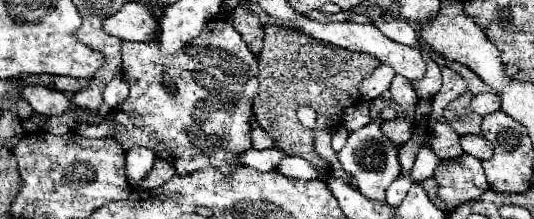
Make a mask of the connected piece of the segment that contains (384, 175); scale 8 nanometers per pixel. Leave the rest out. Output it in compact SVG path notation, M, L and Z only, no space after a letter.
M387 106L377 120L371 120L365 128L351 132L347 138L345 148L339 152L339 162L341 166L353 174L357 188L363 196L367 196L369 200L377 200L377 202L385 202L385 190L387 186L399 176L401 164L399 164L399 150L391 146L391 142L381 134L381 122L383 120L393 120L397 118L397 110L393 106Z

